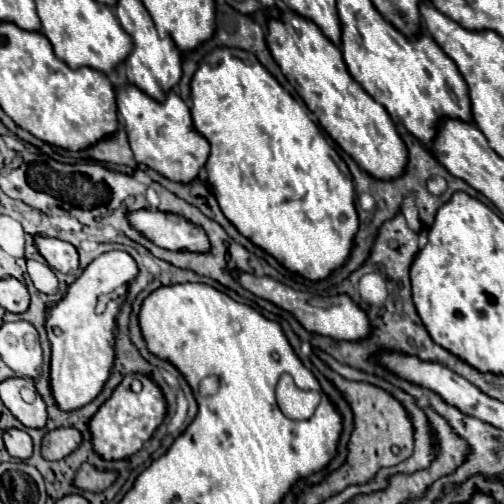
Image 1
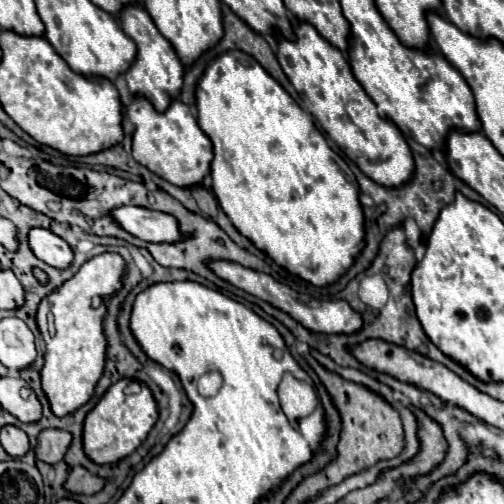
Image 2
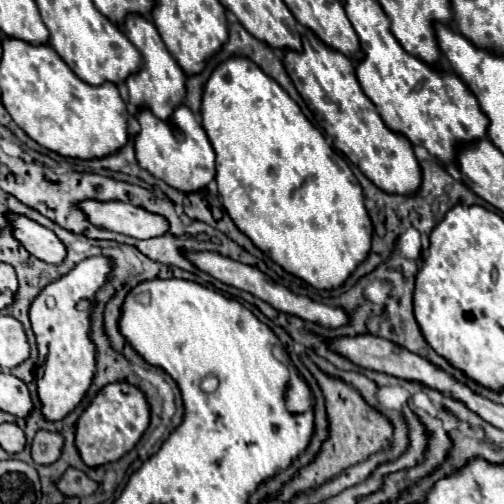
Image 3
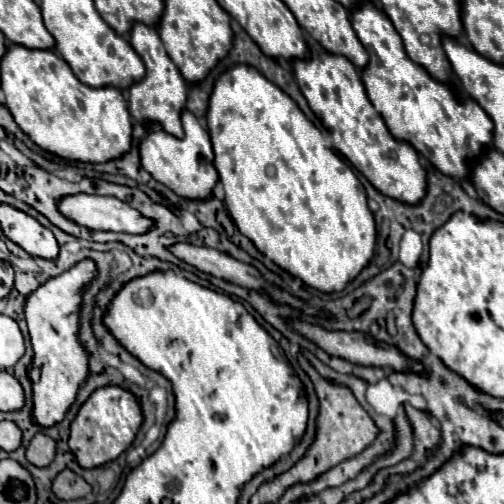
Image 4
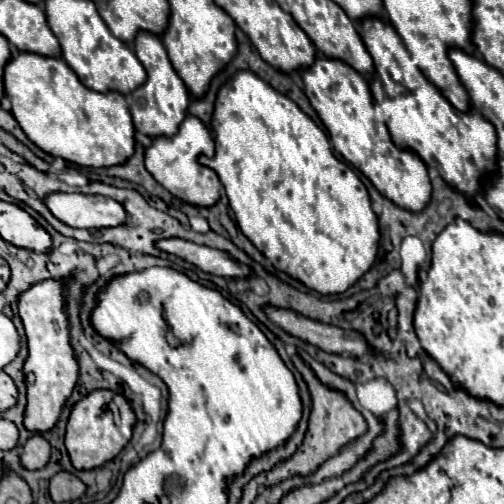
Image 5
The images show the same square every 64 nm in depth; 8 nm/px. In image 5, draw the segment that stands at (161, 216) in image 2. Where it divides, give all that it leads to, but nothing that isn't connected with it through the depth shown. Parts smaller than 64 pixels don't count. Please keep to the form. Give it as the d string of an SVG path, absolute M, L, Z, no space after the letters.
M52 192L44 198L46 208L72 228L110 228L126 222L126 210L112 198L90 194Z

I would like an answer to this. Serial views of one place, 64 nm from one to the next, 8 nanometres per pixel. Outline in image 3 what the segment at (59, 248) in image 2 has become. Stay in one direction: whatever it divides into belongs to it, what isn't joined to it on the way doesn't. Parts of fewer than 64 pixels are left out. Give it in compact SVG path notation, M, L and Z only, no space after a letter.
M8 214L6 218L12 226L12 236L32 256L36 256L48 264L60 264L64 260L66 248L50 228L44 228L38 222L30 220L26 216L20 216L20 214Z

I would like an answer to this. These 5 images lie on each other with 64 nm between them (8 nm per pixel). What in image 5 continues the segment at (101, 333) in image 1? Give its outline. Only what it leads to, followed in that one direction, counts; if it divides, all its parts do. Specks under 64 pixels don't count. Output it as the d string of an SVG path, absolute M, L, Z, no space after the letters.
M44 280L32 284L18 296L18 314L28 340L28 358L24 362L26 380L26 410L24 428L30 432L48 432L62 412L64 402L72 394L78 380L78 362L74 358L64 312L64 282Z

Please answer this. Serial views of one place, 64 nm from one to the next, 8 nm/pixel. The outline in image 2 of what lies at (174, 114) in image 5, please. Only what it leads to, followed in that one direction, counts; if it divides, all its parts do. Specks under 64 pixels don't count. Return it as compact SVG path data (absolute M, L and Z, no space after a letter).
M138 4L126 6L120 12L120 24L122 24L122 30L136 42L136 48L138 48L136 60L130 66L130 70L126 72L126 82L128 82L130 94L136 96L136 92L140 92L140 96L148 96L148 100L152 100L152 106L158 112L164 112L164 108L168 108L168 104L180 96L184 66L178 60L170 42L158 32L152 18L148 16L148 12L142 6L138 6Z

